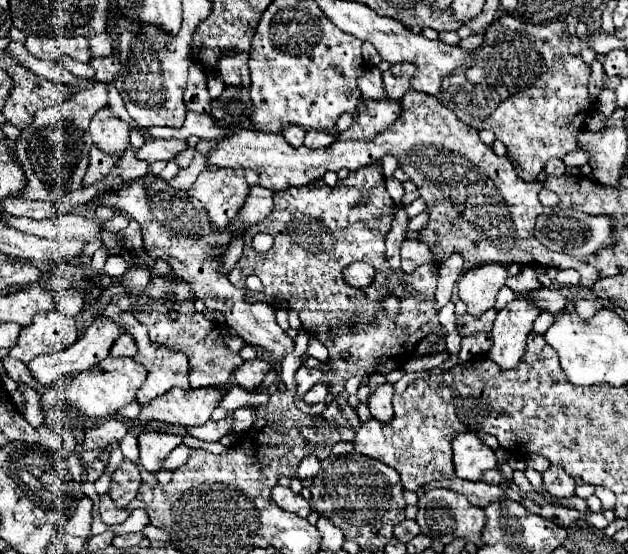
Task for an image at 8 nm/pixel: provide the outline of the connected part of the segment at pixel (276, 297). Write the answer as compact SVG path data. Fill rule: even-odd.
M381 162L361 168L357 172L351 172L349 178L339 180L335 188L329 188L327 184L317 182L311 186L279 190L279 192L275 192L273 200L275 200L273 212L263 222L247 228L243 256L239 258L237 266L231 270L229 280L237 286L237 278L245 280L249 274L259 276L263 282L263 290L261 292L247 290L247 300L249 302L267 302L271 306L287 306L291 310L297 310L301 326L329 350L329 360L325 362L327 370L299 368L295 372L299 396L303 396L309 388L313 388L319 382L329 384L329 392L333 396L339 396L345 390L345 382L349 380L349 376L357 376L357 374L369 376L375 372L389 374L397 368L403 368L405 362L409 362L413 358L415 346L425 336L429 336L429 334L447 336L447 330L439 324L439 318L437 318L439 310L435 308L435 288L437 288L437 278L439 278L437 264L423 264L413 274L395 272L385 266L385 242L383 240L385 240L387 228L391 228L391 216L395 210L395 202L391 200L391 196L385 190L385 176L383 176ZM359 198L367 198L369 204L359 206L357 204ZM257 232L269 232L275 238L273 248L265 254L259 254L251 248L251 238ZM357 260L367 262L377 270L373 284L363 290L355 290L355 288L347 286L341 276L341 268L349 266L351 262L357 262ZM403 282L407 282L413 288L413 294L403 292ZM387 296L401 298L401 312L395 318L389 318L379 308L379 302ZM343 350L351 352L351 358L347 362L343 362L339 356L339 352L343 352Z

